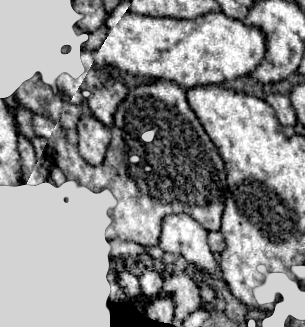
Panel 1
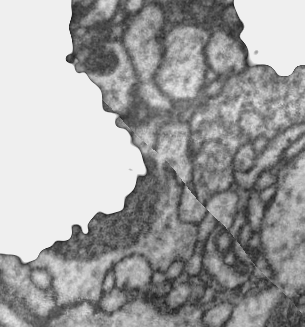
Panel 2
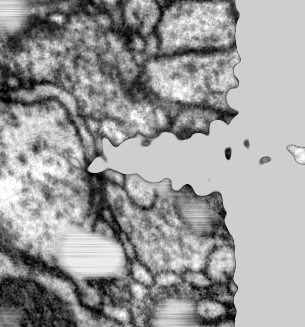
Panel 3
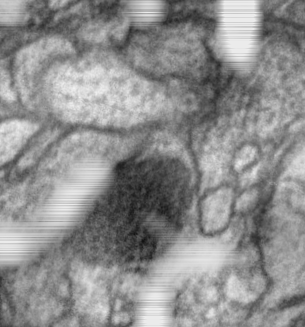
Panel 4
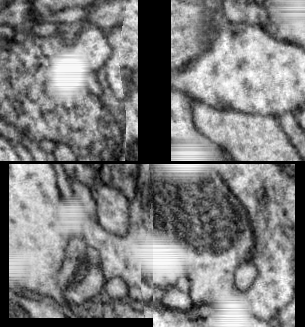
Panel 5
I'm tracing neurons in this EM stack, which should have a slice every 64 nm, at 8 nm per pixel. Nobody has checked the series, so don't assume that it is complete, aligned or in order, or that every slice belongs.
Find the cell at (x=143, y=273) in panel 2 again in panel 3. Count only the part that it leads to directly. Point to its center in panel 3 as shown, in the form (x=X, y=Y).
(x=225, y=265)

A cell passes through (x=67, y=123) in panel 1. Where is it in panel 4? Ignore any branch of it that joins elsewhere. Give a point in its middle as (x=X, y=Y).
(x=256, y=174)

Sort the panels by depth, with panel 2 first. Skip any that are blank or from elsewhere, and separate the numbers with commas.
2, 5, 4, 3, 1

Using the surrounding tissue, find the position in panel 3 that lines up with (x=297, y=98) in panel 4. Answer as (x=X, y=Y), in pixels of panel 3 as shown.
(x=63, y=69)

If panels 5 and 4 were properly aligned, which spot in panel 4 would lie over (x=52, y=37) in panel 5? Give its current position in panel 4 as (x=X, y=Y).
(x=269, y=35)

